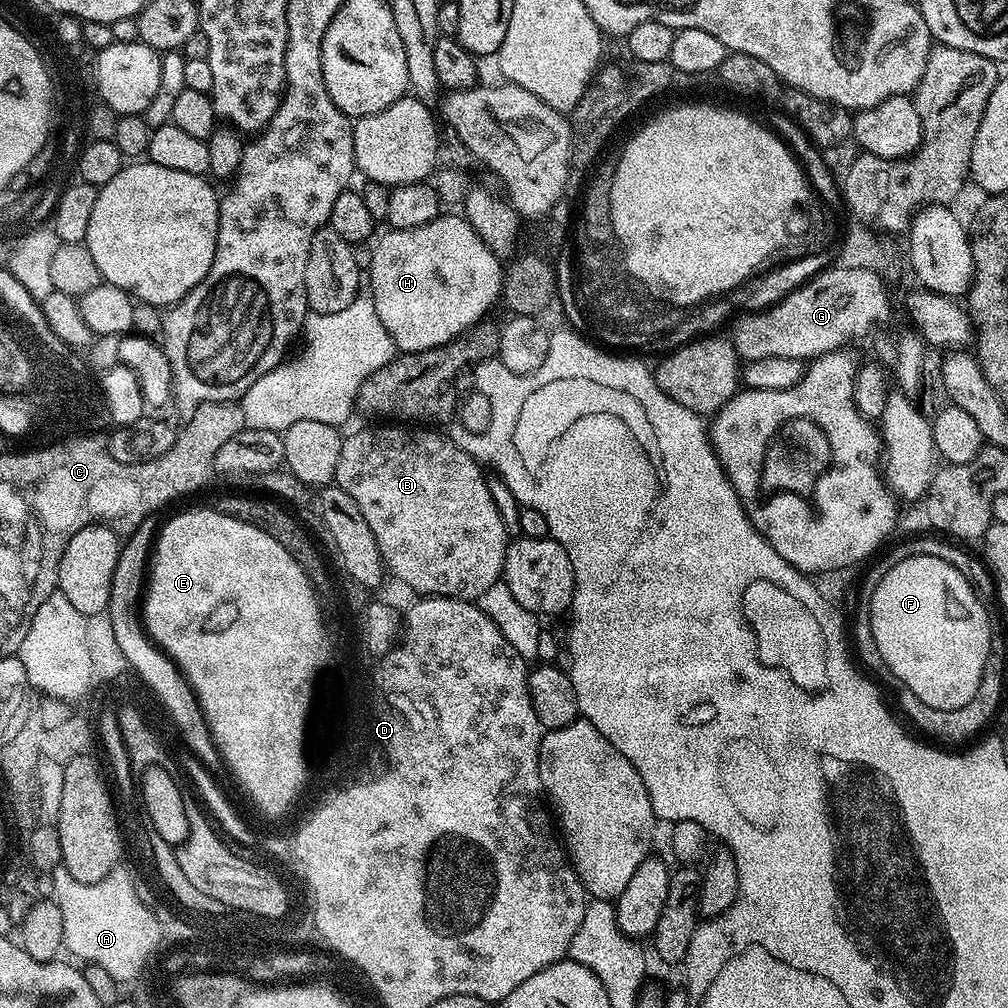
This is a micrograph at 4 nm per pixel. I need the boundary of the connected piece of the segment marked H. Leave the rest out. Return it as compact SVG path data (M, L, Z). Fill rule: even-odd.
M441 214L433 218L430 222L426 222L422 226L414 226L413 228L392 228L375 237L372 248L372 265L366 268L366 272L372 275L372 293L370 299L374 310L378 314L378 318L382 322L382 326L386 328L386 334L392 339L393 345L401 353L405 352L425 352L431 348L443 348L444 345L449 344L452 340L461 339L469 330L475 329L476 324L488 311L492 308L492 303L495 300L499 301L502 296L502 289L504 286L505 273L500 272L500 264L502 264L501 257L492 253L486 246L486 242L482 242L482 238L478 238L478 234L470 226L470 222L465 220L463 215L456 214L456 216L447 216Z

